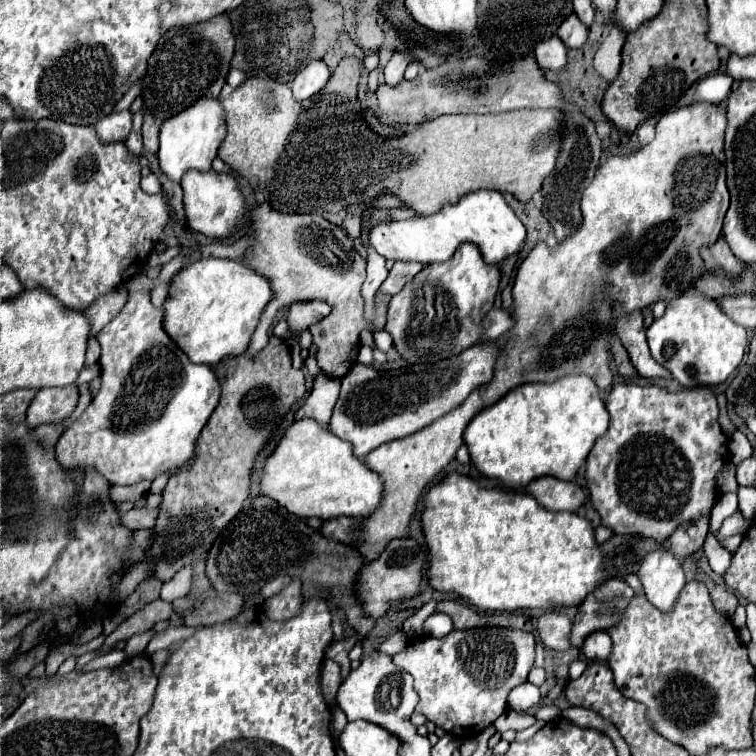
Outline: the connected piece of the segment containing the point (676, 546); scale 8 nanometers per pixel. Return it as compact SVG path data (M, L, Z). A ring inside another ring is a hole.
M702 515L700 519L692 521L692 523L682 523L668 539L670 551L674 553L674 557L684 559L684 557L696 553L704 543L708 527L710 527L710 515Z

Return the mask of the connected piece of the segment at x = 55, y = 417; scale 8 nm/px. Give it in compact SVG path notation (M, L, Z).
M74 385L40 389L26 411L28 427L34 429L44 423L60 423L70 417L70 413L76 409L76 403L78 389Z

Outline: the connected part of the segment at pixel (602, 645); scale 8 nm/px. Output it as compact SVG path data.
M596 631L582 645L582 653L588 659L588 663L606 663L610 659L610 651L612 651L612 639L606 631Z

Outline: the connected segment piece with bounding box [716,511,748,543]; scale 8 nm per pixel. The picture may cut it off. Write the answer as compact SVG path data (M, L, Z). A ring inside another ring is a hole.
M736 511L734 515L730 515L730 517L724 519L722 527L720 527L718 533L716 533L716 539L722 543L724 539L728 539L728 537L732 537L732 535L736 535L736 533L742 533L742 531L746 531L746 529L748 529L748 521L742 517L740 511Z

